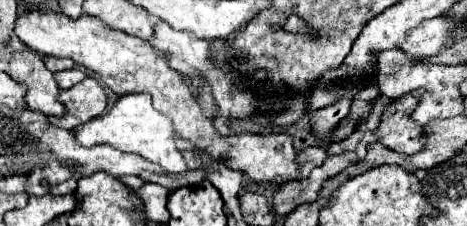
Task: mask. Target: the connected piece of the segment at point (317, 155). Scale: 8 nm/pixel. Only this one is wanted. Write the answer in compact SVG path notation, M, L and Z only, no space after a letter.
M307 147L307 149L299 151L299 153L297 153L297 165L299 165L299 171L301 171L299 179L307 177L307 175L309 175L315 167L319 167L327 157L329 157L329 155L327 155L325 147Z

